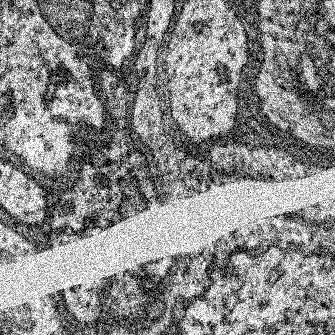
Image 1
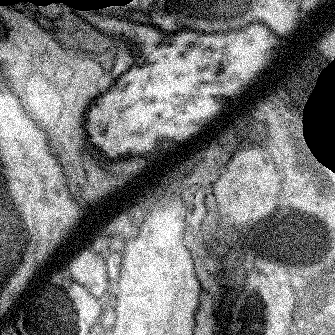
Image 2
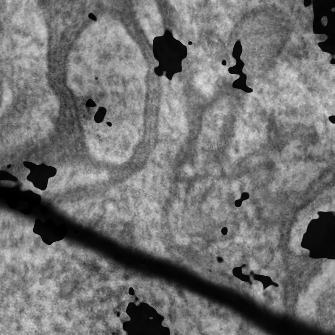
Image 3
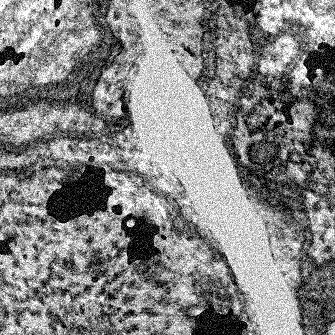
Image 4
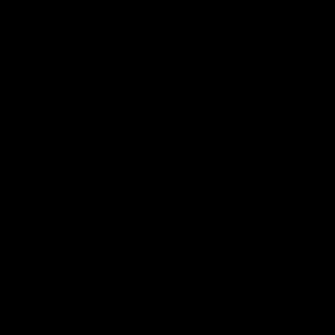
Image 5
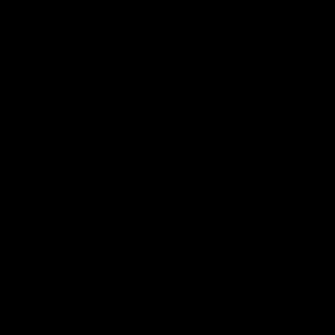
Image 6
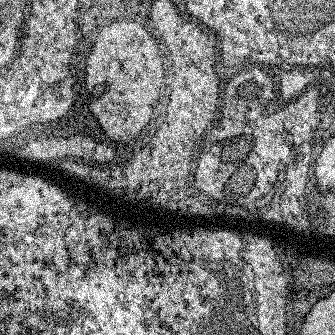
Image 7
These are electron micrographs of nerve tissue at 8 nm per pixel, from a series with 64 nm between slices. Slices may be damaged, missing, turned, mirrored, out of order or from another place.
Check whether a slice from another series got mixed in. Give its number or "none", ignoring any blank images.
2

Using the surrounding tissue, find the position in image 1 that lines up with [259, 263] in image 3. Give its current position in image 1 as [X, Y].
[72, 216]

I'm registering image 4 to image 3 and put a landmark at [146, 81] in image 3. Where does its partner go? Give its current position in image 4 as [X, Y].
[201, 22]

